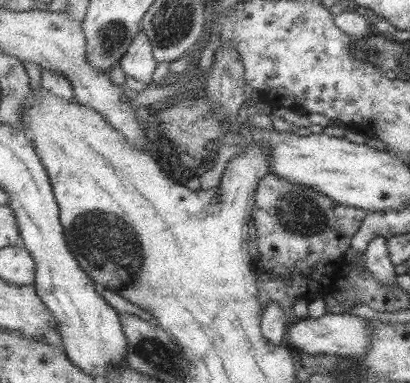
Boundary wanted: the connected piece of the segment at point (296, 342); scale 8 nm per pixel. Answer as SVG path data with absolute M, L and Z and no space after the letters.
M325 314L317 319L300 319L289 327L286 344L299 353L360 357L369 352L370 321L348 314Z

